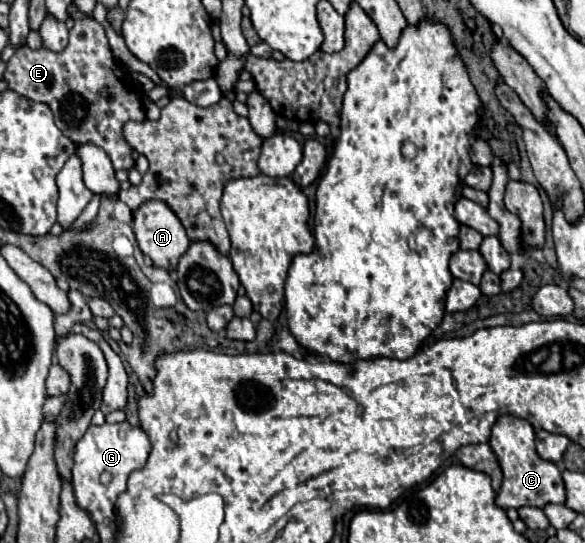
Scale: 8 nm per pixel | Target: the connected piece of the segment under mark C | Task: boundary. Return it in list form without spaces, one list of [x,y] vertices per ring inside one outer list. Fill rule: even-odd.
[[[509,414],[501,416],[493,426],[489,446],[495,452],[499,466],[503,470],[503,484],[495,498],[495,504],[499,508],[521,508],[521,506],[543,508],[547,504],[565,502],[565,484],[561,472],[553,462],[545,462],[539,458],[535,450],[535,432],[527,420]]]

